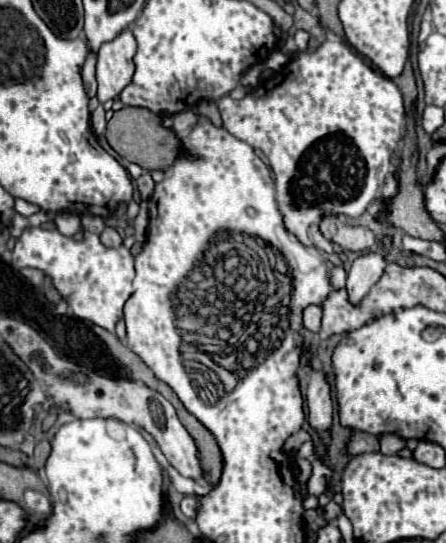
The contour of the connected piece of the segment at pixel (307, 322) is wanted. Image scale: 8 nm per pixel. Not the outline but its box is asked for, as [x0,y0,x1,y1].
[303,304,321,332]

